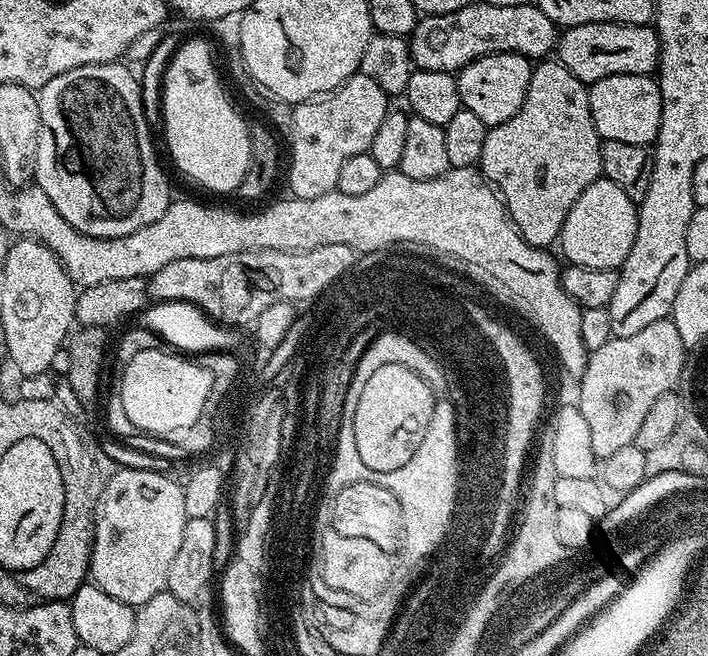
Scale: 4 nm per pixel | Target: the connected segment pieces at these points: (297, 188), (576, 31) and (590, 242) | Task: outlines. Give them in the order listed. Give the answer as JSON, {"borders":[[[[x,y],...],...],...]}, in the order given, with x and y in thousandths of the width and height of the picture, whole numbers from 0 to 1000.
{"borders":[[[[507,113],[494,117],[483,131],[469,140],[459,140],[455,146],[444,146],[417,160],[412,171],[412,245],[405,245],[407,280],[412,285],[411,297],[419,305],[427,302],[449,302],[455,296],[470,291],[477,277],[477,265],[483,261],[493,241],[500,235],[521,230],[528,216],[528,203],[540,180],[551,169],[551,148],[540,137],[540,131]]],[[[828,34],[798,41],[790,50],[782,75],[791,93],[811,119],[835,131],[850,119],[888,110],[903,116],[921,116],[932,96],[932,59],[925,41],[912,37],[869,37],[867,34]]],[[[852,271],[840,274],[811,308],[805,326],[797,340],[797,349],[791,352],[788,378],[797,383],[798,398],[802,402],[821,402],[829,409],[862,409],[874,410],[883,393],[890,387],[890,375],[895,375],[898,367],[898,352],[901,351],[901,313],[874,284],[867,284],[867,277]]]]}

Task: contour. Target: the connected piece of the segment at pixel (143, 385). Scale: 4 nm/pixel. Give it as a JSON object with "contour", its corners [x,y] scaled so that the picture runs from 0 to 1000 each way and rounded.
{"contour":[[[205,534],[172,563],[172,614],[184,643],[198,659],[220,659],[222,666],[236,666],[240,659],[258,660],[274,649],[295,620],[298,570],[264,541],[243,534]]]}

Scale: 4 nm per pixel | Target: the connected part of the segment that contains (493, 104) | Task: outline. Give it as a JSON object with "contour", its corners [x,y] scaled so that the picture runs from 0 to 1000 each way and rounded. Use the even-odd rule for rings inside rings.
{"contour":[[[694,79],[664,95],[644,116],[651,160],[691,192],[726,180],[743,149],[743,131],[749,131],[753,102],[753,93],[725,79]]]}

